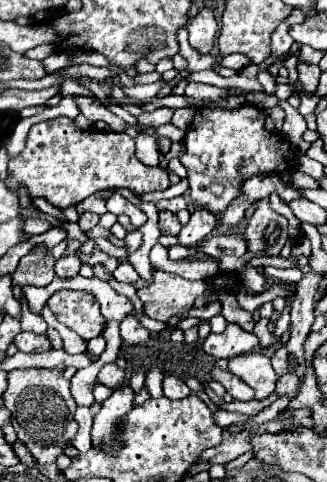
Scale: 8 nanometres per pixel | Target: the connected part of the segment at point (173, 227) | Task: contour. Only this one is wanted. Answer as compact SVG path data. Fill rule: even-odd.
M168 210L160 212L160 232L162 232L162 234L166 234L166 236L176 236L176 234L180 232L180 228L182 228L182 224L178 222L176 214L172 214L172 212L168 212Z

